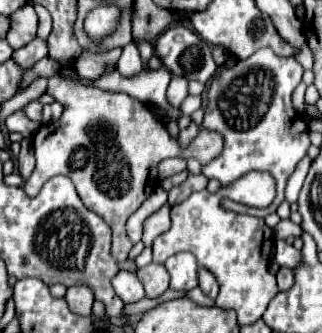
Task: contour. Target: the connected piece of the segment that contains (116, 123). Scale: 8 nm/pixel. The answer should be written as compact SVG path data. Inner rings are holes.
M58 72L48 78L46 93L53 95L61 103L63 117L55 125L43 125L37 131L37 141L33 141L37 165L35 165L31 177L25 181L23 189L27 195L35 197L47 179L51 179L55 175L69 177L81 197L81 201L85 203L85 207L91 209L93 213L97 213L99 217L103 217L107 221L107 225L111 227L111 231L113 231L111 251L113 251L113 257L119 263L123 263L129 257L129 251L133 247L131 239L127 237L127 229L125 229L127 219L153 193L155 183L157 183L157 165L167 157L181 157L181 159L193 157L201 165L207 165L209 161L213 161L215 157L221 155L223 137L221 137L221 133L201 127L199 135L187 147L181 147L179 137L173 137L163 127L163 123L157 121L157 117L141 101L133 99L127 93L109 93L109 91L95 89L95 87L83 87L74 79L62 76Z

